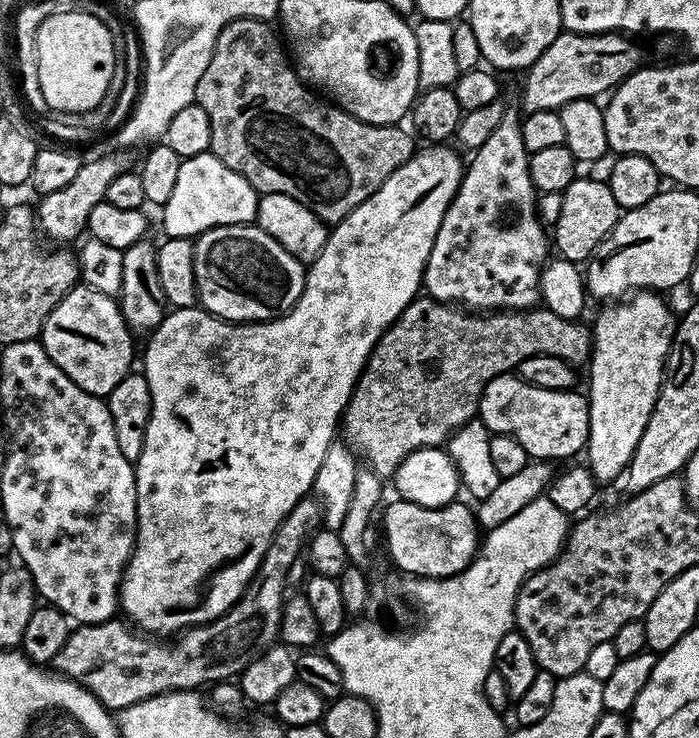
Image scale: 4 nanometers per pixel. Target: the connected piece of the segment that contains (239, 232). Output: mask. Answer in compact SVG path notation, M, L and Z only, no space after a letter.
M255 223L227 224L211 228L195 237L194 240L194 278L199 307L220 320L231 320L233 324L247 324L261 320L275 320L289 312L298 302L304 289L305 265L286 246L282 246L266 230Z

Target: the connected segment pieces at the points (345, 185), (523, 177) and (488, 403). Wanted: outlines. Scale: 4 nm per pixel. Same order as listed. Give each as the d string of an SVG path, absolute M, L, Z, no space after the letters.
M235 20L227 24L218 34L218 42L212 51L210 66L206 66L206 70L202 70L202 78L198 78L195 99L195 103L200 104L202 110L206 110L206 115L210 118L210 142L212 143L210 151L226 166L230 166L230 170L242 174L242 178L246 178L246 182L250 182L250 186L256 189L257 193L286 194L286 198L294 198L298 202L302 202L302 206L314 210L314 214L318 214L318 218L325 224L335 226L350 214L350 210L354 210L359 204L366 202L366 198L370 198L370 194L374 194L374 190L378 190L378 186L382 186L382 182L386 182L386 178L390 178L390 174L394 174L394 170L398 170L398 166L402 166L402 162L406 162L412 157L413 137L411 135L408 137L403 132L403 127L400 126L362 122L344 111L343 108L338 108L327 99L317 95L309 85L300 79L289 53L286 48L286 53L284 53L284 48L280 45L280 40L276 37L272 26L266 20Z
M505 111L502 122L467 165L452 205L442 218L430 258L424 267L423 291L433 300L468 310L527 310L541 303L540 277L550 253L550 236L538 215L538 193L532 184L528 157L522 142L519 111Z
M516 374L495 376L480 399L478 419L488 427L489 433L514 438L532 460L557 462L575 452L583 453L588 443L588 401L578 393L576 390L542 390L542 386L530 386L530 382L521 380Z

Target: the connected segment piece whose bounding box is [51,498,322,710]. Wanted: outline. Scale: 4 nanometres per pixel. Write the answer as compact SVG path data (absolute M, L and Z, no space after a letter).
M312 498L298 501L278 526L276 537L240 601L217 620L185 628L171 642L153 638L120 618L101 624L82 624L73 627L66 646L58 650L51 667L92 692L109 710L129 708L134 702L163 692L191 692L203 689L203 684L215 686L239 677L250 662L277 643L284 602L295 589L292 587L305 579L308 541L321 524L319 503Z

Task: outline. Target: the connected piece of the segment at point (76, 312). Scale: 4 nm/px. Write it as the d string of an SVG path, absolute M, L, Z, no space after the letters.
M87 286L72 288L66 294L66 298L62 298L62 302L58 302L54 310L50 310L38 339L44 345L46 354L58 366L58 370L62 370L62 374L66 374L70 382L74 382L92 396L107 398L110 390L114 390L114 386L118 386L118 382L122 382L122 378L127 376L133 367L132 340L134 336L128 331L128 324L120 312L119 303L113 297Z

